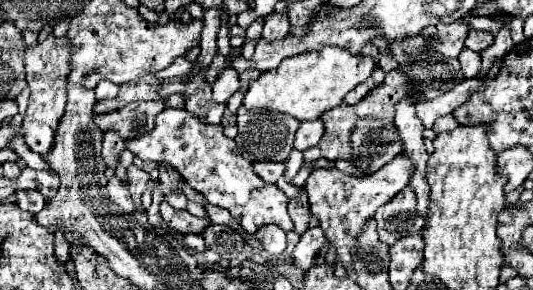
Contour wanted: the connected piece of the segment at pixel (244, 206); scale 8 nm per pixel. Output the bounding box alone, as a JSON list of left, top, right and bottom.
[125,108,293,232]

